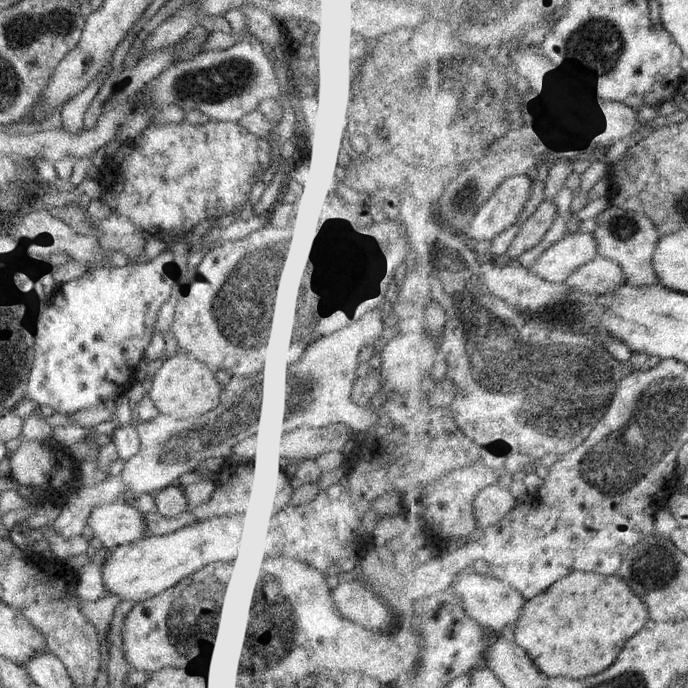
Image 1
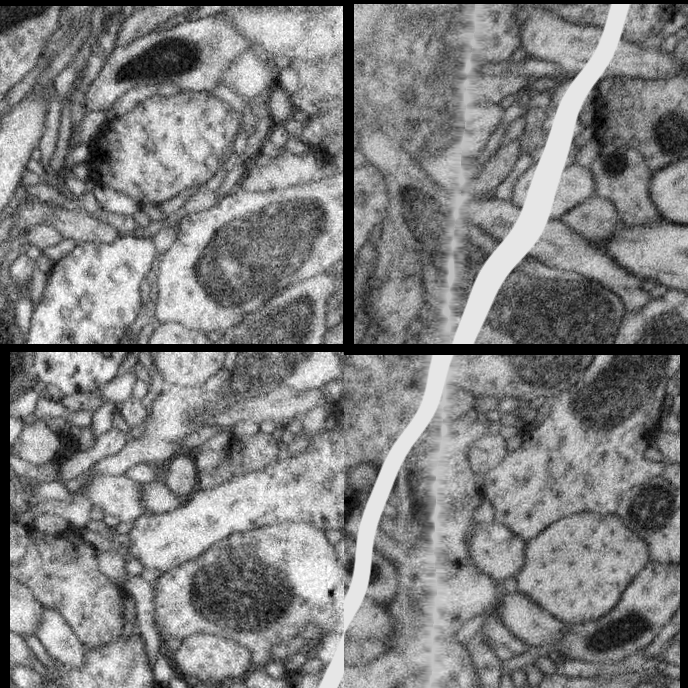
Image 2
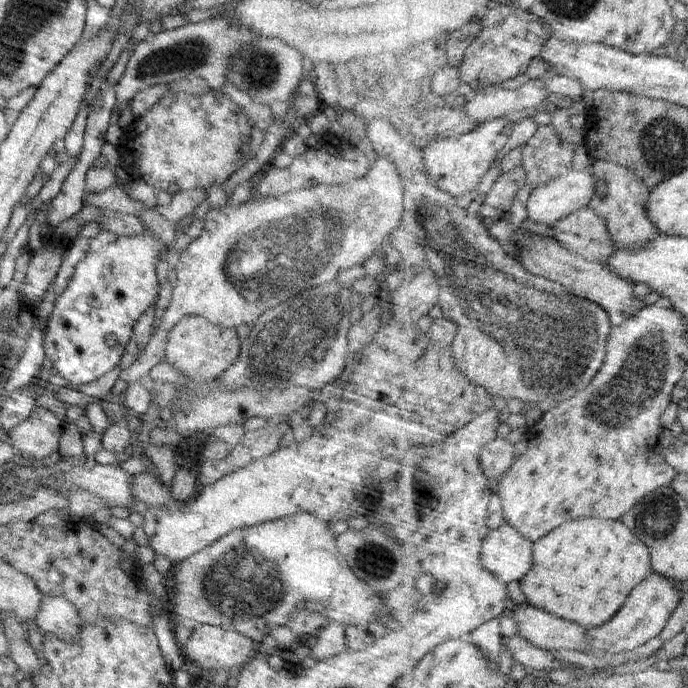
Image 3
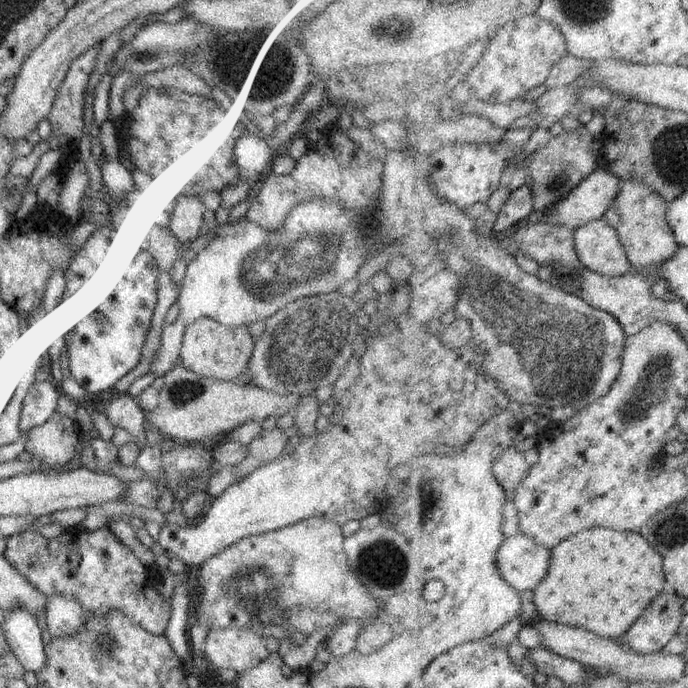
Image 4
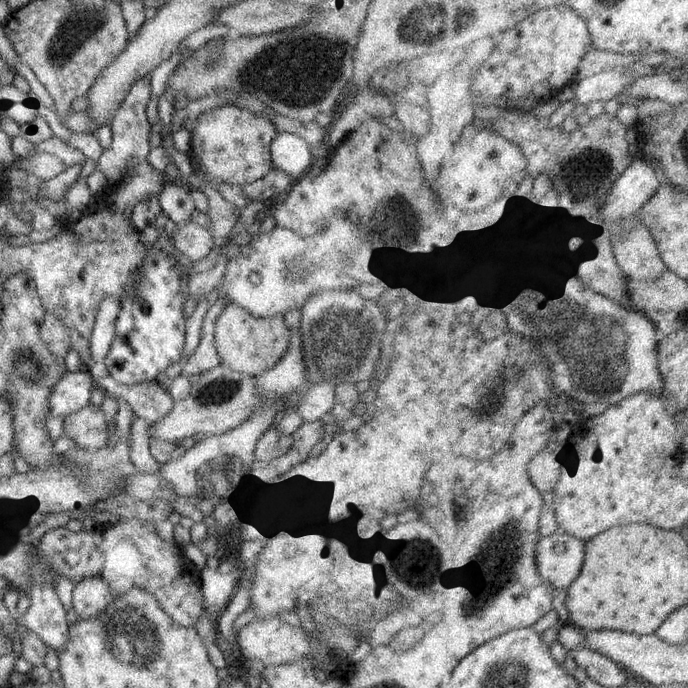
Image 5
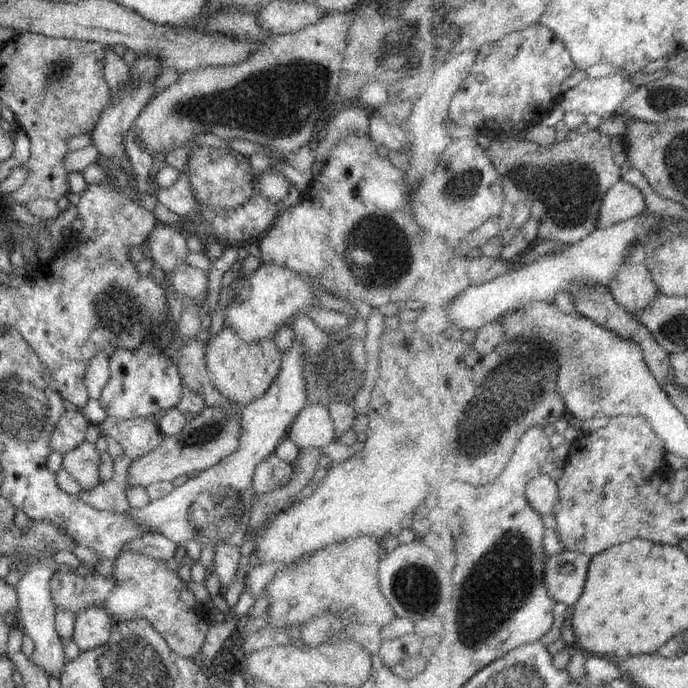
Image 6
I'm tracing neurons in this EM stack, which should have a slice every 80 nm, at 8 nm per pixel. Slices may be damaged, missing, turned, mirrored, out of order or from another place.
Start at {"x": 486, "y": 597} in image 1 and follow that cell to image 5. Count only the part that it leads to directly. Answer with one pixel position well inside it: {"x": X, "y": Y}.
{"x": 561, "y": 558}

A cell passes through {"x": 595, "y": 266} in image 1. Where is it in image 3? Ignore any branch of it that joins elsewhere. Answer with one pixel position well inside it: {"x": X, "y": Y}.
{"x": 586, "y": 233}

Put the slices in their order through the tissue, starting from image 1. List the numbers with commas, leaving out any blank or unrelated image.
1, 2, 3, 4, 5, 6

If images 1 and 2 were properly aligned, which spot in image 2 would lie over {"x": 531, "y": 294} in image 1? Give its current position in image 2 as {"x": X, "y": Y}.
{"x": 502, "y": 224}

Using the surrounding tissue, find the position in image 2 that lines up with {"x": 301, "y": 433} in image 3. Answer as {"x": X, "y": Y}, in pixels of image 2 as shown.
{"x": 296, "y": 437}

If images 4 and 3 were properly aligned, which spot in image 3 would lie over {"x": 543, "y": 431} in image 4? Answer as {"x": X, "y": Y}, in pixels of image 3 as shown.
{"x": 533, "y": 423}

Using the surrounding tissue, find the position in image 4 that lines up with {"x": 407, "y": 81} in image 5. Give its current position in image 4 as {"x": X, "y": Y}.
{"x": 375, "y": 84}

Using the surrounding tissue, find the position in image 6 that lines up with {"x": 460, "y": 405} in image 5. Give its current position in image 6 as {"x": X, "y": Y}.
{"x": 452, "y": 430}

